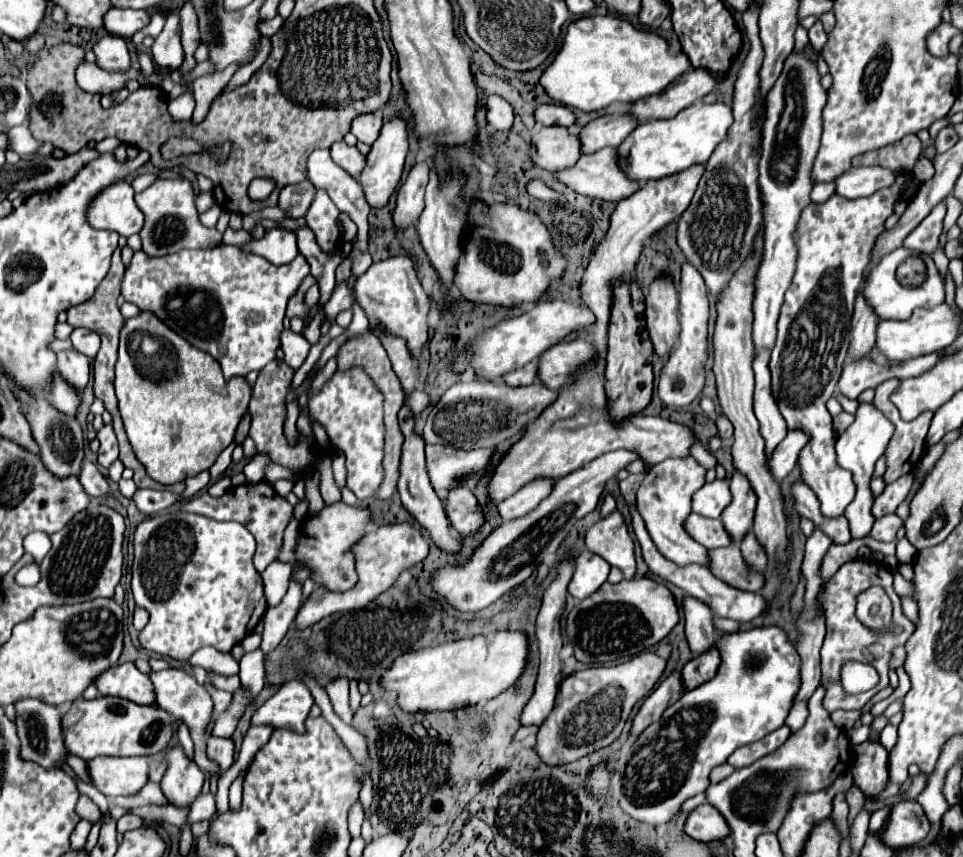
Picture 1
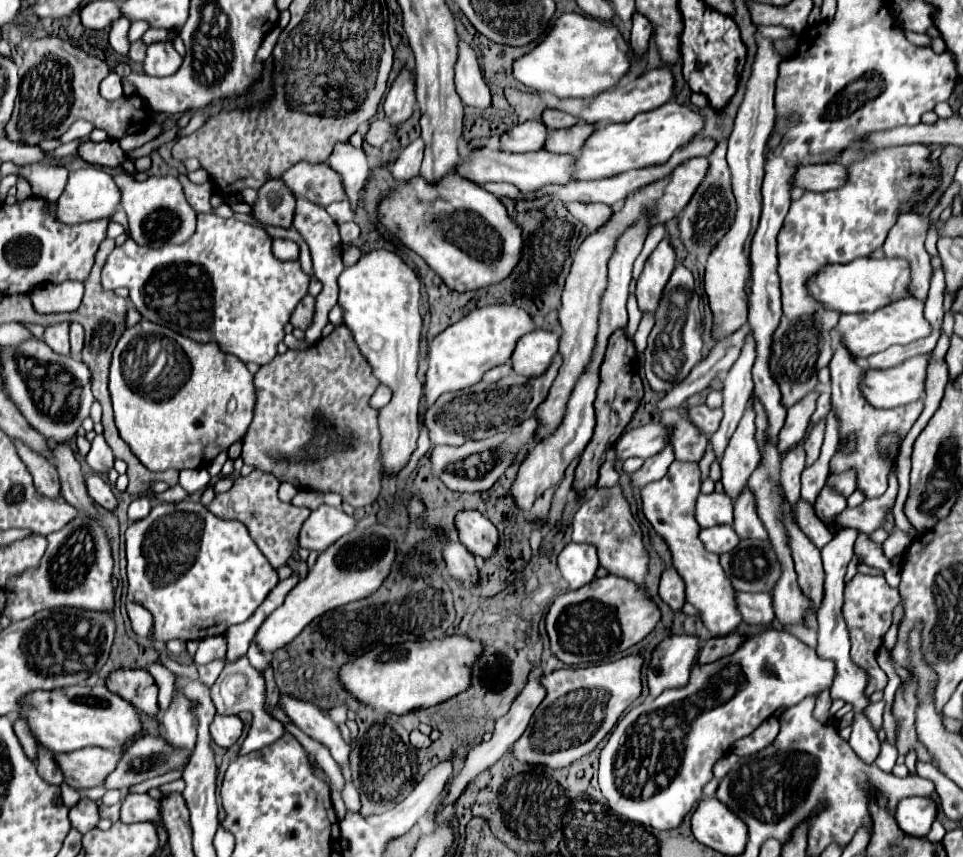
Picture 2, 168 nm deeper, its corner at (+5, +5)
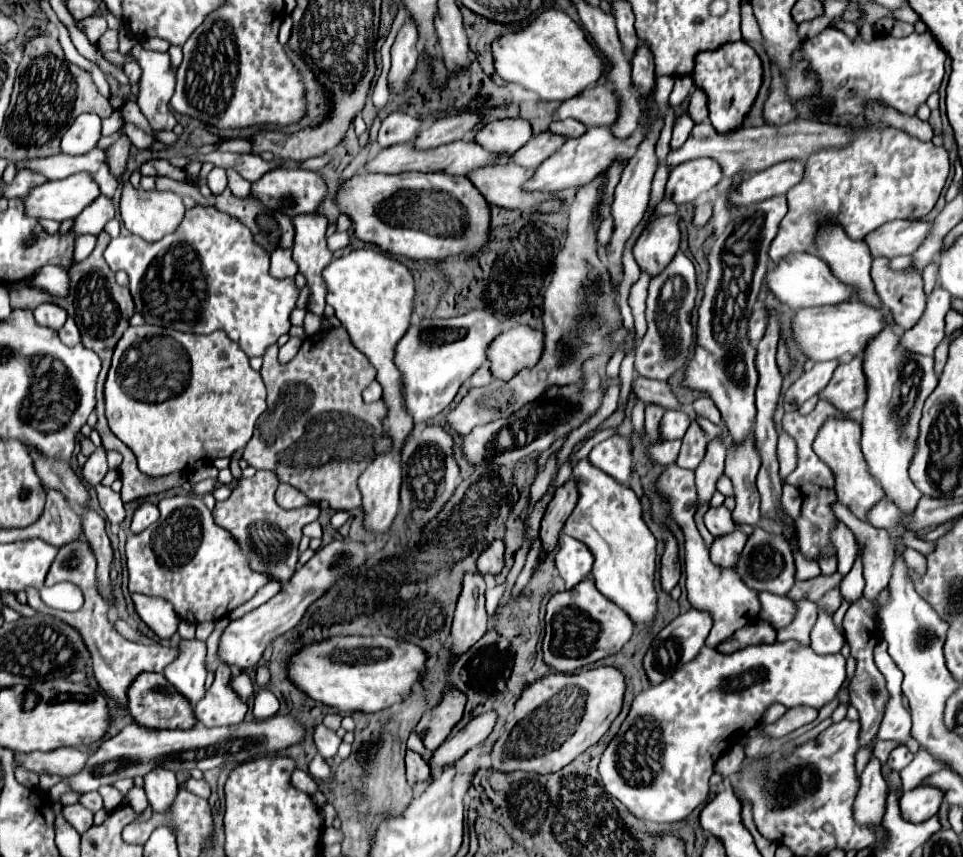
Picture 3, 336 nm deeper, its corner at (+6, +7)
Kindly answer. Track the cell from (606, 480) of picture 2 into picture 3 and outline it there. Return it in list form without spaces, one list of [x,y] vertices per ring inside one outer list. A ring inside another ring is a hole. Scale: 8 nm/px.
[[[613,435],[611,439],[595,445],[589,453],[589,461],[617,479],[619,483],[627,483],[633,473],[633,445],[629,437]]]

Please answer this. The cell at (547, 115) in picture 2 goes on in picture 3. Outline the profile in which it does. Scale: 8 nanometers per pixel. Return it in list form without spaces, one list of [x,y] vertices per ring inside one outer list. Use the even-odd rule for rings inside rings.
[[[565,119],[565,121],[553,121],[551,123],[551,133],[563,135],[563,137],[581,137],[585,133],[585,125],[577,123],[575,119]]]

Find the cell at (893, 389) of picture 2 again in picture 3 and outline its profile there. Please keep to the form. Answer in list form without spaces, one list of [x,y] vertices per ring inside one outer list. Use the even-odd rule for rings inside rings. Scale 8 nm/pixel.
[[[861,357],[839,363],[831,381],[823,391],[819,391],[819,399],[825,399],[843,413],[859,417],[861,407],[865,405],[865,375],[861,371]]]

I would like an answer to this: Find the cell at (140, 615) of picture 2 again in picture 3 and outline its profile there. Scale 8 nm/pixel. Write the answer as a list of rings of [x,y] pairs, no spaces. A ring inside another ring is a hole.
[[[135,593],[135,595],[133,595],[133,603],[135,603],[135,609],[137,609],[139,617],[141,617],[161,639],[169,639],[169,637],[177,631],[177,623],[179,623],[181,619],[179,619],[179,615],[173,611],[173,605],[167,603],[165,599],[151,597],[151,595],[143,595],[143,593]]]

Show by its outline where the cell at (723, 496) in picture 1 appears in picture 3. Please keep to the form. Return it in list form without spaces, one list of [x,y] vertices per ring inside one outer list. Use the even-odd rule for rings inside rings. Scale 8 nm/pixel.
[[[725,507],[709,509],[705,513],[705,527],[711,531],[713,537],[723,537],[723,535],[729,535],[735,531],[735,523],[731,519],[731,513]]]

